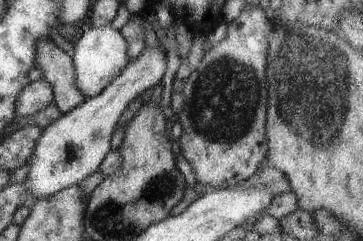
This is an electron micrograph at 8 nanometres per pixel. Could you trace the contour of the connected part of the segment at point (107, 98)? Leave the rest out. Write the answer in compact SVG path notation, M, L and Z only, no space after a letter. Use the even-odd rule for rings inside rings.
M148 46L99 95L86 99L84 104L63 114L62 118L54 120L41 132L28 166L28 178L25 180L26 190L34 196L33 201L50 198L64 188L78 186L98 170L109 153L112 134L120 125L121 115L128 104L138 96L149 94L154 86L162 82L166 72L166 54L162 51L161 47Z

